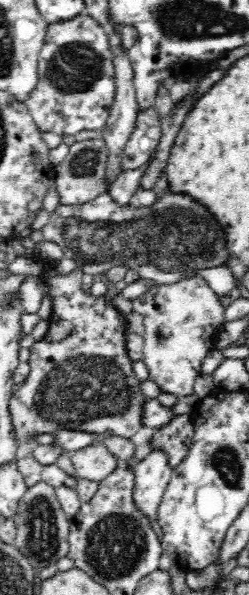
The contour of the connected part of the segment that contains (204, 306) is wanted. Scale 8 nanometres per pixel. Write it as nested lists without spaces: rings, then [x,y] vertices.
[[[201,276],[182,278],[173,284],[157,285],[132,300],[132,311],[143,318],[145,344],[143,360],[159,393],[182,398],[191,395],[193,383],[201,373],[203,356],[217,345],[218,333],[224,325],[224,309],[218,294]]]

